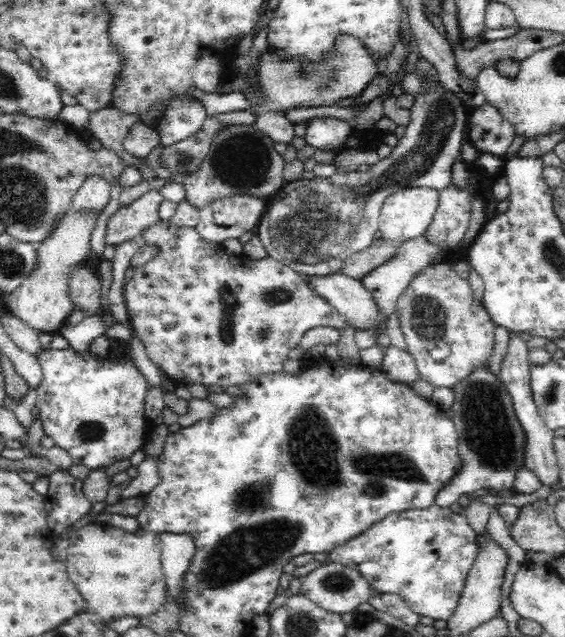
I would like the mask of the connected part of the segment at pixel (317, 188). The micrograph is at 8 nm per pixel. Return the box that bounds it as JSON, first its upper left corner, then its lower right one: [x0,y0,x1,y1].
[255,90,468,276]

